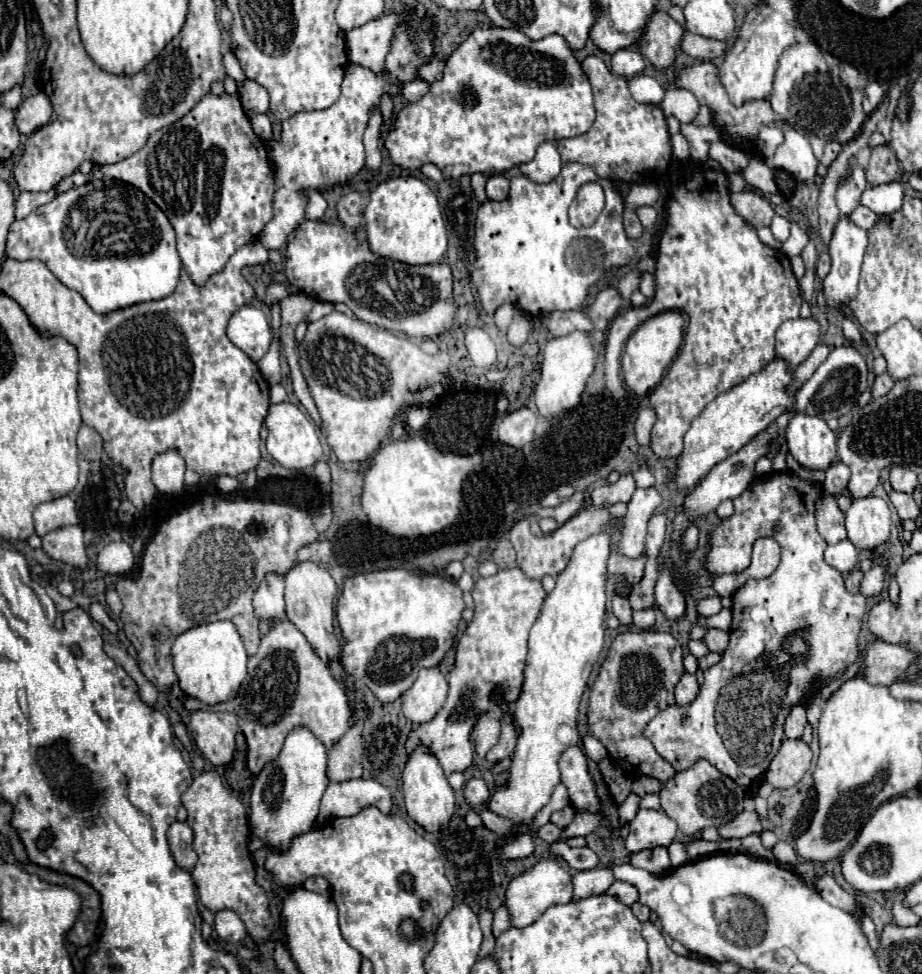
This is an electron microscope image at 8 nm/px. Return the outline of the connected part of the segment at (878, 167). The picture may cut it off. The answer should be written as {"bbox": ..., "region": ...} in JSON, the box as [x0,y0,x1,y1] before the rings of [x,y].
{"bbox":[866,145,900,185],"region":[[[878,145],[870,153],[870,161],[866,165],[866,179],[870,185],[896,181],[900,175],[900,163],[888,145]]]}

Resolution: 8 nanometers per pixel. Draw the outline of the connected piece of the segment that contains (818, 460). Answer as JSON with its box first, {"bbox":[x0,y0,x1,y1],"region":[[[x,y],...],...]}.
{"bbox":[786,413,836,471],"region":[[[798,413],[786,427],[792,457],[810,471],[826,471],[836,457],[836,435],[820,417]]]}

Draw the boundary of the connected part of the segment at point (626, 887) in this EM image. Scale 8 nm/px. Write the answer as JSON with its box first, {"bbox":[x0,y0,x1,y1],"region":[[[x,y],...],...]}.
{"bbox":[606,881,638,905],"region":[[[616,881],[616,883],[612,883],[612,887],[610,887],[606,893],[612,893],[612,895],[618,897],[624,905],[634,905],[634,903],[638,901],[638,889],[636,889],[632,883],[626,883],[626,881]]]}

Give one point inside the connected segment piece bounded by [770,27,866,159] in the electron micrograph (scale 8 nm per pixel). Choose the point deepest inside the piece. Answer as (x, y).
(819, 95)

